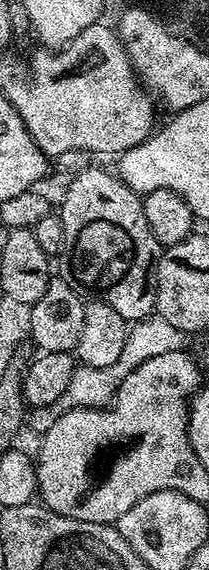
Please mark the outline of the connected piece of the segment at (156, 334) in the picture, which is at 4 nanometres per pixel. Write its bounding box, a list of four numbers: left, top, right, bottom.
[57,315,185,410]

